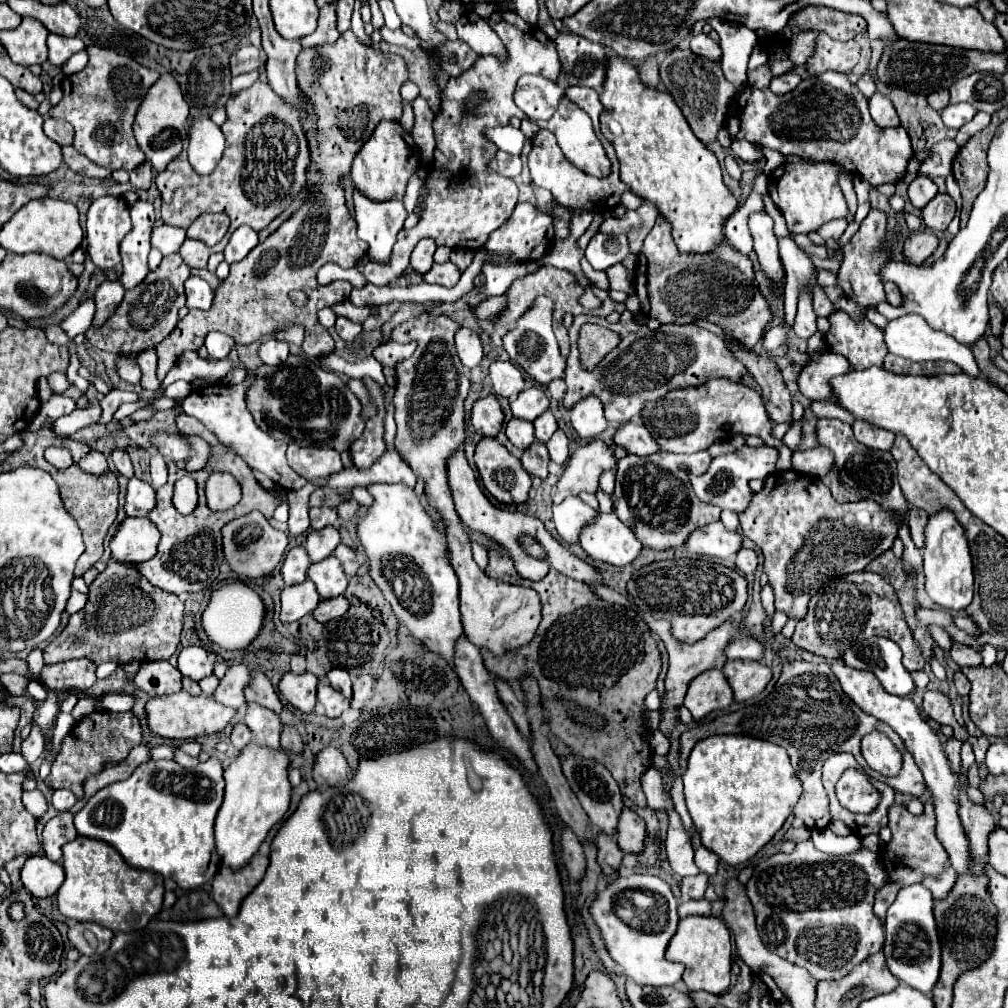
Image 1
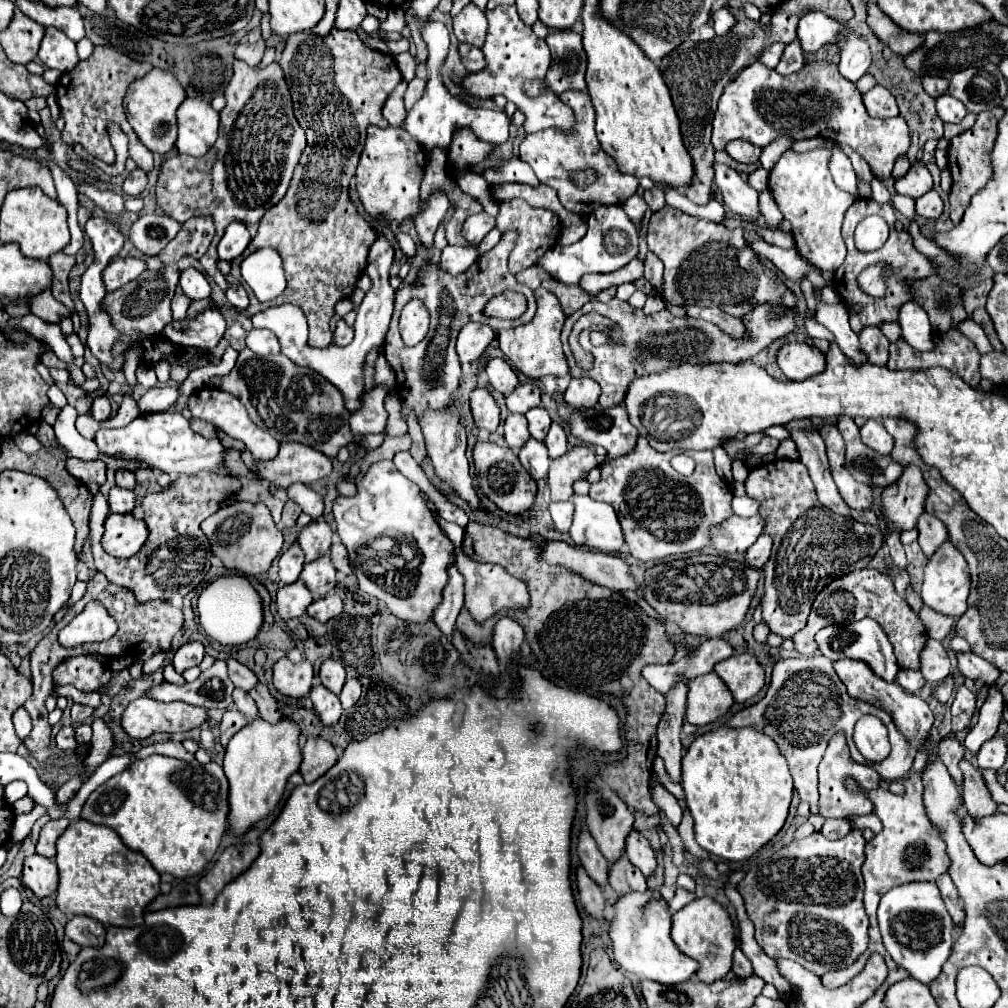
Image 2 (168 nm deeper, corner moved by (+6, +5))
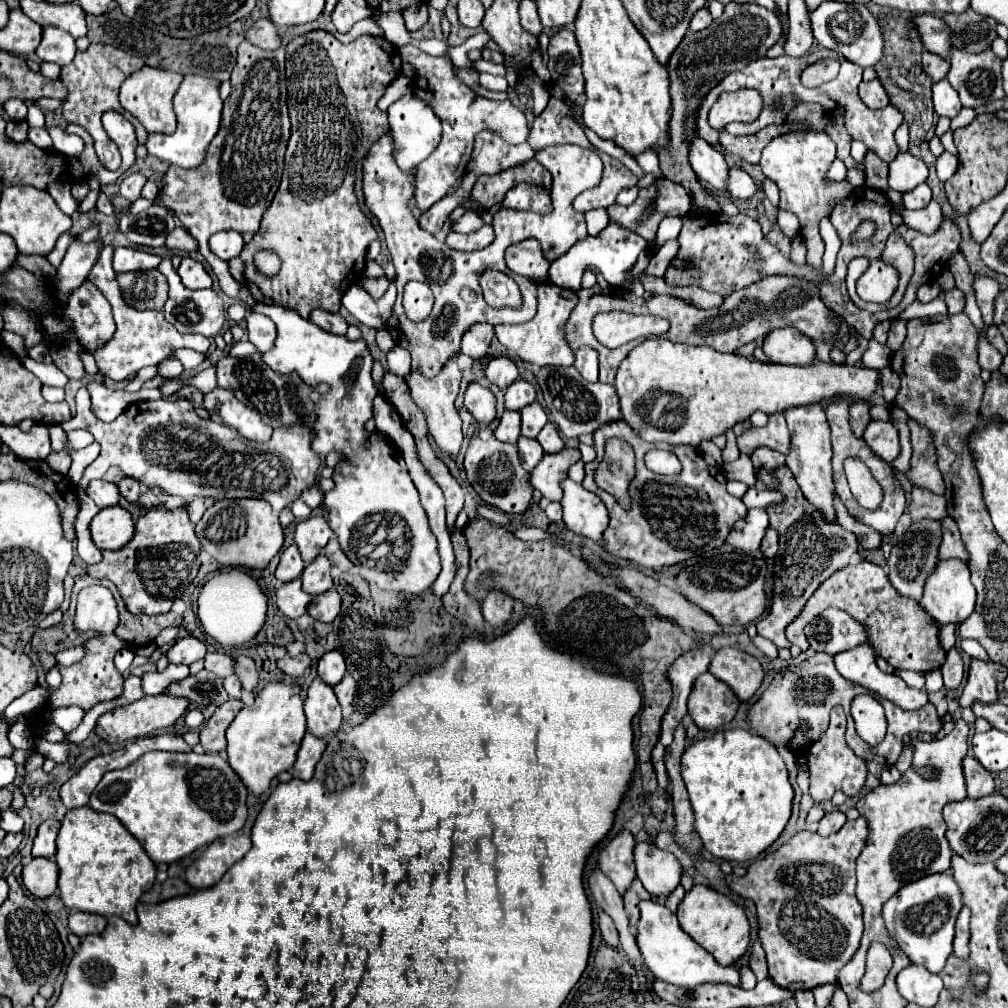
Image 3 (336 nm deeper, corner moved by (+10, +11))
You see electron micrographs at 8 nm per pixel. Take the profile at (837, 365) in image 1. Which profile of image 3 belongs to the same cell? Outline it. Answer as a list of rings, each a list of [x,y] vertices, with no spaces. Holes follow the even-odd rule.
[[[781,328],[765,336],[763,350],[771,362],[809,366],[815,360],[815,346],[801,332],[793,332],[793,328]]]

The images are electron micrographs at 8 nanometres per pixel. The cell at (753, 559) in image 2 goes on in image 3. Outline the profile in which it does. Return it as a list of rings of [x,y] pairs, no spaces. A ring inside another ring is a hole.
[[[767,528],[765,538],[761,540],[761,554],[765,558],[773,558],[777,554],[777,548],[779,548],[779,536],[773,528]]]

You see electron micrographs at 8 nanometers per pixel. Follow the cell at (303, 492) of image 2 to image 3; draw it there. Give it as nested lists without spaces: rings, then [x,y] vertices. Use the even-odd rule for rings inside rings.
[[[311,486],[311,488],[303,490],[299,498],[301,498],[309,508],[317,508],[317,506],[319,506],[319,502],[322,502],[323,494],[322,492],[319,492],[319,488],[317,488],[317,486]]]

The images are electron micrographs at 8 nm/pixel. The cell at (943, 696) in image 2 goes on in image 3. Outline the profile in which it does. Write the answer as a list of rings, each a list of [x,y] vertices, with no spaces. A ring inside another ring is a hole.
[[[951,648],[947,652],[947,660],[941,666],[941,672],[943,672],[943,682],[945,682],[947,690],[955,690],[961,684],[961,680],[963,680],[963,662],[961,662],[961,656],[955,648]]]

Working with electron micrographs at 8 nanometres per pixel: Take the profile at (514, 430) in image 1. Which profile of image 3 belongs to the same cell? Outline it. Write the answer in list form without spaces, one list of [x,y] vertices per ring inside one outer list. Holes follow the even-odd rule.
[[[505,410],[501,420],[499,420],[499,426],[495,430],[495,438],[501,440],[501,442],[511,442],[515,444],[521,436],[521,416],[519,412],[513,412],[513,410]]]

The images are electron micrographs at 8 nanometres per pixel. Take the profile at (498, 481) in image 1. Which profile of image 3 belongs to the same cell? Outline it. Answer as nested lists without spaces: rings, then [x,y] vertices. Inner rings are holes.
[[[473,436],[465,454],[465,472],[471,486],[485,504],[509,514],[523,514],[531,506],[533,486],[529,482],[529,474],[519,462],[517,444],[505,444],[495,438],[483,442],[479,436]]]

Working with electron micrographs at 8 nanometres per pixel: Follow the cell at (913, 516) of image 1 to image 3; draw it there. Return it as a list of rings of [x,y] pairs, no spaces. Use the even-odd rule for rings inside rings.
[[[945,516],[941,520],[941,544],[939,544],[939,554],[941,560],[947,558],[959,558],[963,562],[967,562],[967,552],[965,546],[961,544],[961,536],[957,530],[957,524],[951,516]]]

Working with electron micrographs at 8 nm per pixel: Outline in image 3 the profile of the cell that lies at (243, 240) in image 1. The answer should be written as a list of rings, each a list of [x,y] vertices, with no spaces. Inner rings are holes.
[[[223,230],[211,236],[209,240],[211,250],[221,258],[221,260],[231,260],[235,256],[239,256],[241,248],[243,248],[243,236],[237,234],[235,230]]]

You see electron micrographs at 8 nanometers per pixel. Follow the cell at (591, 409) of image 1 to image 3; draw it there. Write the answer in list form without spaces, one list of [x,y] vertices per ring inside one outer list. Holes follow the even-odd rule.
[[[579,348],[575,354],[575,362],[573,366],[577,368],[577,372],[589,380],[589,382],[597,382],[597,352],[591,348]]]

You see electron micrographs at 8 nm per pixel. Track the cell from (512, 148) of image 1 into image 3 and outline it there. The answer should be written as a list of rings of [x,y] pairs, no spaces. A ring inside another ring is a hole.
[[[405,95],[395,104],[391,104],[387,112],[389,112],[389,124],[391,124],[389,132],[395,140],[397,164],[401,164],[401,168],[405,168],[405,170],[417,168],[419,162],[425,160],[433,152],[433,148],[437,148],[437,144],[441,140],[439,116],[433,112],[433,108],[425,100],[410,95]]]

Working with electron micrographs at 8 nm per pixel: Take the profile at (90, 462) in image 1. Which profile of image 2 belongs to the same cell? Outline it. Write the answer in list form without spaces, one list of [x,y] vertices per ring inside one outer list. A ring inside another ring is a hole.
[[[67,458],[65,468],[69,470],[69,474],[73,474],[83,484],[87,484],[87,482],[103,484],[105,482],[105,464],[101,460],[83,462],[83,460],[77,460],[77,458]]]

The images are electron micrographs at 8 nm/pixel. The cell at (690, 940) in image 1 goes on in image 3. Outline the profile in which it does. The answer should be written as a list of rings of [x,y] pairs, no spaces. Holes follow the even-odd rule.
[[[695,884],[677,908],[677,918],[681,930],[689,934],[701,948],[705,948],[717,964],[735,964],[749,946],[749,920],[741,906],[737,906],[729,896],[715,892],[709,886]]]

